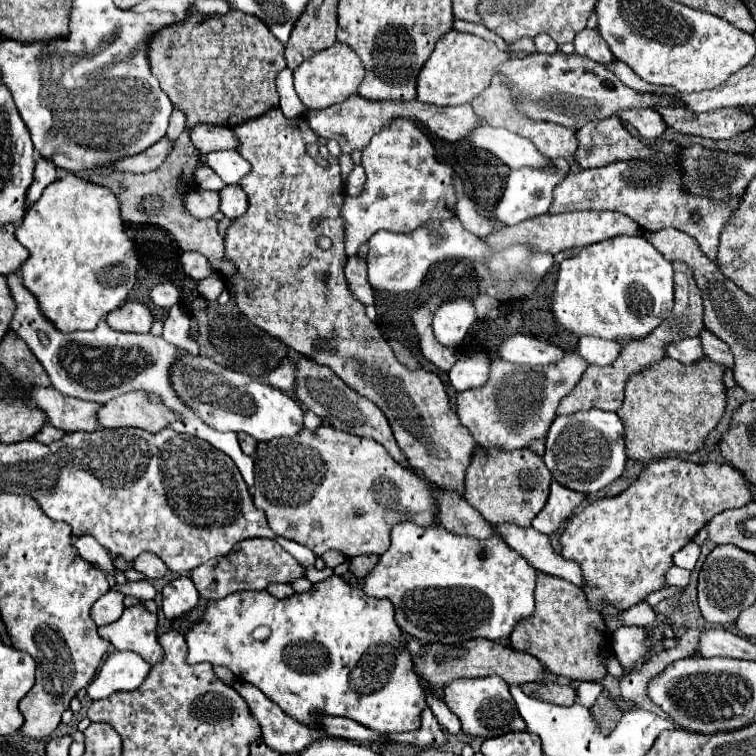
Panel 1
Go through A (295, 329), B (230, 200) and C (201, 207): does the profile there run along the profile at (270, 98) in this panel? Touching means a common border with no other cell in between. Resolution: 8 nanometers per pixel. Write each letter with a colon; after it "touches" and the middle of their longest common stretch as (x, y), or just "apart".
A: touches (256, 116)
B: apart
C: apart

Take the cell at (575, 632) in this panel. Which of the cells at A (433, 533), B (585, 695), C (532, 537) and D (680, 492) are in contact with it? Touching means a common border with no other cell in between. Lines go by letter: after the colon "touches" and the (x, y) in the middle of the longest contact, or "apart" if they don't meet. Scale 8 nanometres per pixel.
A: touches (534, 606)
B: touches (588, 680)
C: touches (561, 578)
D: touches (588, 604)

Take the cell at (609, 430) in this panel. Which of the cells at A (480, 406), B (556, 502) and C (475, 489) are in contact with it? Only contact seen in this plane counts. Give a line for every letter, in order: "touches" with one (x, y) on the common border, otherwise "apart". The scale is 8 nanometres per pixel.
A: touches (550, 426)
B: touches (568, 488)
C: touches (547, 468)

